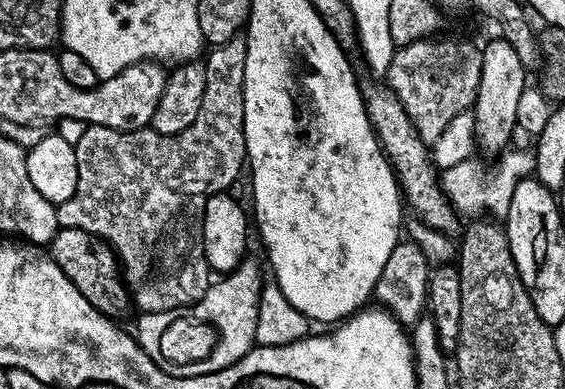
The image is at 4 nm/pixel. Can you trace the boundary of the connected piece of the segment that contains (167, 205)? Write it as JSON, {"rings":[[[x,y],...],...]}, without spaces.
{"rings":[[[233,38],[209,52],[211,54],[207,53],[204,58],[204,100],[200,100],[196,120],[179,134],[157,134],[152,128],[120,132],[116,128],[87,125],[83,129],[86,131],[74,142],[78,165],[76,192],[56,206],[59,227],[87,230],[108,243],[120,259],[124,281],[132,291],[133,305],[147,314],[189,307],[208,292],[212,271],[204,256],[202,239],[206,199],[229,191],[247,161],[244,140],[246,39]]]}

